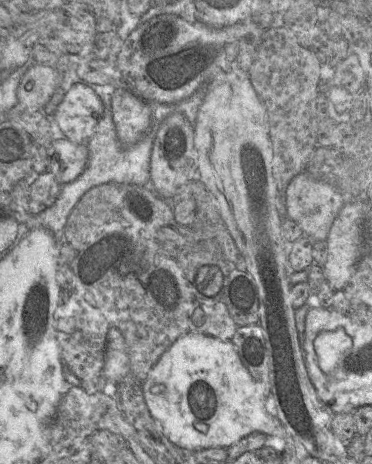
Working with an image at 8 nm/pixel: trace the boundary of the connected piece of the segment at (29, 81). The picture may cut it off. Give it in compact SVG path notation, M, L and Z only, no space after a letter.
M32 64L23 75L18 89L18 104L28 110L42 111L60 86L61 73L50 66Z

